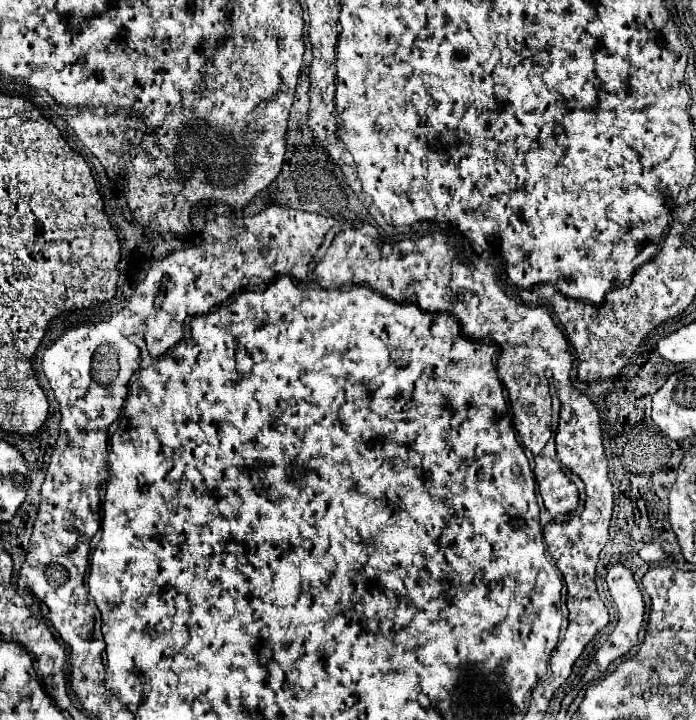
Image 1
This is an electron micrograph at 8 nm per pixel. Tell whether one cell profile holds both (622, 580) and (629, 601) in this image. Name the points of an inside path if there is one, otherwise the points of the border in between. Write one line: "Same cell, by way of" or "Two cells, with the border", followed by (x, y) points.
Same cell, by way of (627, 591)

